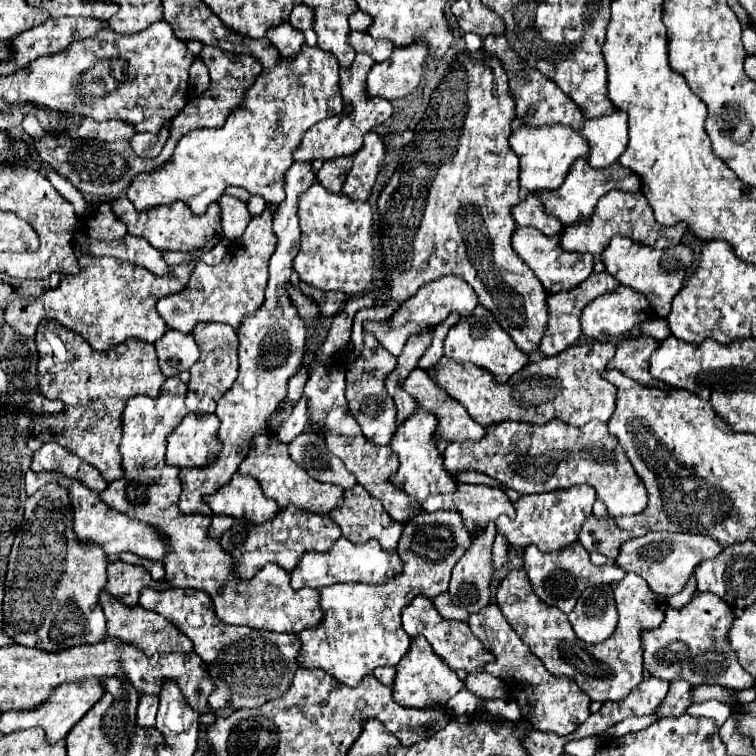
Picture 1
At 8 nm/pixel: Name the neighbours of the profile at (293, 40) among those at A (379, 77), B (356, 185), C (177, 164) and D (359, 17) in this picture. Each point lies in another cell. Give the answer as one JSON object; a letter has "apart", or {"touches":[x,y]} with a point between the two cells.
{"A":"apart","B":"apart","C":{"touches":[293,55]},"D":"apart"}

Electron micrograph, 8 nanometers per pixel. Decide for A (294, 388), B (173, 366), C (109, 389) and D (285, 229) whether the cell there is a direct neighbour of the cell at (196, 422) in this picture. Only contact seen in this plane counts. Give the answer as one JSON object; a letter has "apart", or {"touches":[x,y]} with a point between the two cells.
{"A":"apart","B":"apart","C":"apart","D":{"touches":[219,450]}}

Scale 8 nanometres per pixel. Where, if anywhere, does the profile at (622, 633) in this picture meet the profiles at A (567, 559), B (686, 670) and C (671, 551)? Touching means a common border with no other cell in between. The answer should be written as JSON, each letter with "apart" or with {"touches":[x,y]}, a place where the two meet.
{"A":{"touches":[539,597]},"B":{"touches":[642,641]},"C":{"touches":[647,584]}}

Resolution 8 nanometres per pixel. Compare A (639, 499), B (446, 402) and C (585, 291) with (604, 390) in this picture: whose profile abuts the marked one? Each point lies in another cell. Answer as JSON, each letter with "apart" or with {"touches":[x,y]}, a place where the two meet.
{"A":{"touches":[548,421]},"B":{"touches":[455,399]},"C":{"touches":[556,354]}}

